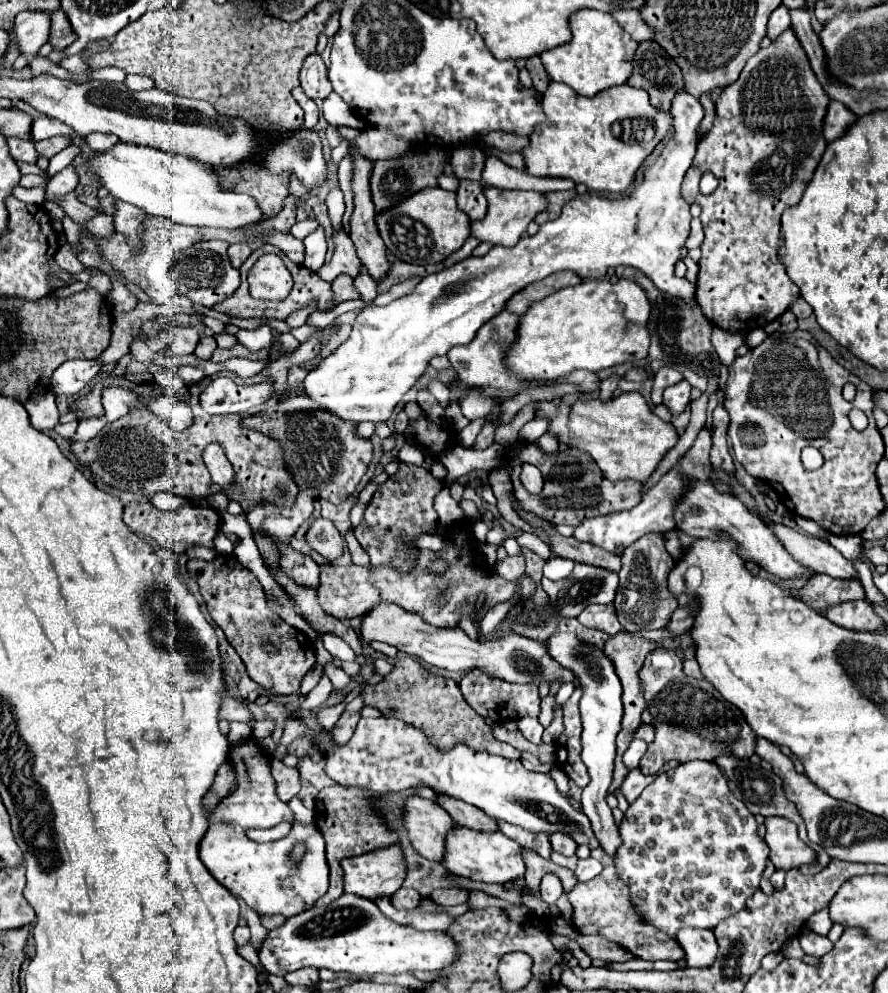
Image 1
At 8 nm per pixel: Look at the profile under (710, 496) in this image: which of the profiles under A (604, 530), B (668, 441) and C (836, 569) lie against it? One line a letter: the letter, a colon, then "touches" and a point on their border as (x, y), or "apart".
A: touches (683, 497)
B: apart
C: touches (787, 549)

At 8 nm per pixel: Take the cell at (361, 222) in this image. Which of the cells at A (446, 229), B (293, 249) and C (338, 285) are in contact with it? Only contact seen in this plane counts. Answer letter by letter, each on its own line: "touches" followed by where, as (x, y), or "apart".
A: touches (380, 235)
B: apart
C: apart

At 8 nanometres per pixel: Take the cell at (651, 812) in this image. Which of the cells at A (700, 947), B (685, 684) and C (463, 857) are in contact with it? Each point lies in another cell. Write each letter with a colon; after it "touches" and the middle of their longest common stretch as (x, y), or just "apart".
A: touches (692, 926)
B: touches (695, 760)
C: apart

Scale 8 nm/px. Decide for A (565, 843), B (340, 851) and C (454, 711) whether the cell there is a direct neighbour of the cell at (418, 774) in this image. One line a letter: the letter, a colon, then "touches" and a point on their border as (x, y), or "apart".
A: touches (565, 833)
B: touches (356, 786)
C: touches (453, 746)

